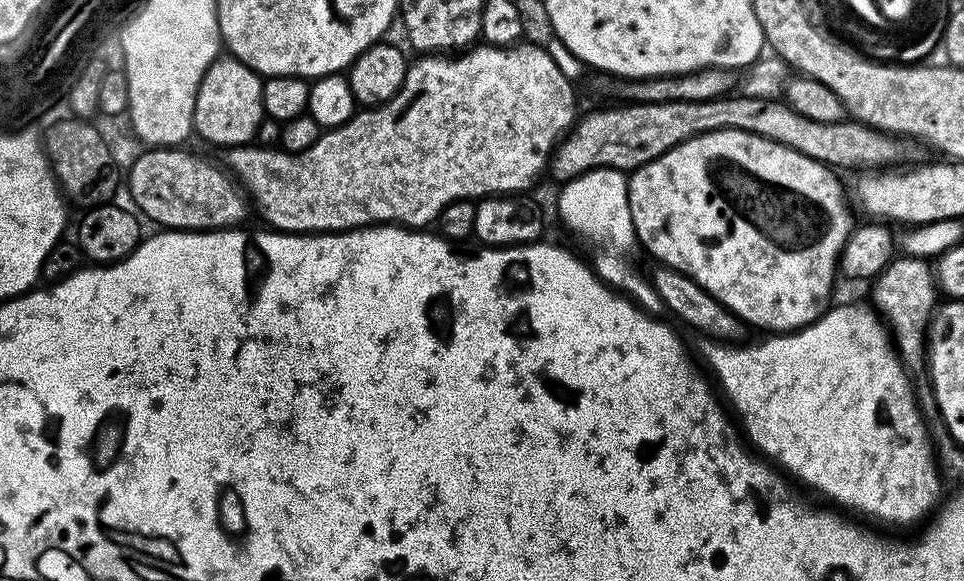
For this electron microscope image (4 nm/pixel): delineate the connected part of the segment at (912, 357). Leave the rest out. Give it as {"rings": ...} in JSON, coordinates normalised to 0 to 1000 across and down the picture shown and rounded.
{"rings":[[[930,439],[912,475],[906,480],[905,492],[904,522],[919,552],[939,639],[947,649],[955,640],[957,645],[961,633],[961,580],[964,577],[964,558],[973,523],[973,489],[969,480],[968,456],[962,446]]]}

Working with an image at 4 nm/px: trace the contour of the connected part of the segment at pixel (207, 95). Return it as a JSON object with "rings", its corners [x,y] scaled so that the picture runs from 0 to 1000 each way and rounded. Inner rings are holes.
{"rings":[[[240,93],[225,96],[216,115],[201,176],[199,210],[202,232],[231,251],[257,251],[262,246],[270,212],[275,212],[272,155],[274,138],[262,117],[256,117],[250,103]]]}

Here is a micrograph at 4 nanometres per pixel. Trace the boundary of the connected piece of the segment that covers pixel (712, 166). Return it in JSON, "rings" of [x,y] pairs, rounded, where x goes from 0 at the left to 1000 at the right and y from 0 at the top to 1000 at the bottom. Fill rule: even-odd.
{"rings":[[[745,224],[716,238],[687,265],[682,275],[675,275],[668,289],[659,291],[650,305],[654,370],[663,425],[669,427],[678,446],[690,461],[698,461],[715,475],[724,492],[728,492],[745,520],[754,527],[762,544],[781,566],[794,565],[797,575],[821,575],[838,563],[850,551],[860,528],[863,509],[863,487],[869,477],[869,449],[876,420],[884,404],[886,380],[880,360],[880,344],[876,339],[876,324],[860,284],[851,282],[836,265],[825,262],[823,255],[811,251],[802,241],[783,234],[770,224]]]}

